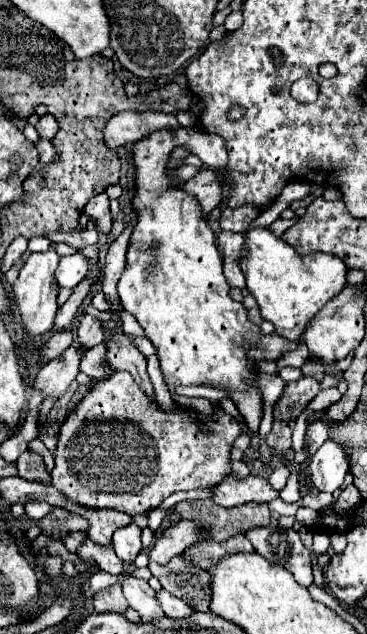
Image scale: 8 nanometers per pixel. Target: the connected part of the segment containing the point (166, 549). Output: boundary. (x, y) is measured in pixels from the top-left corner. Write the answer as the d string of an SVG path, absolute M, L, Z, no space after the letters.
M179 522L171 528L155 532L155 544L149 550L149 560L157 564L167 564L175 554L181 554L197 540L199 530L201 530L201 524Z

